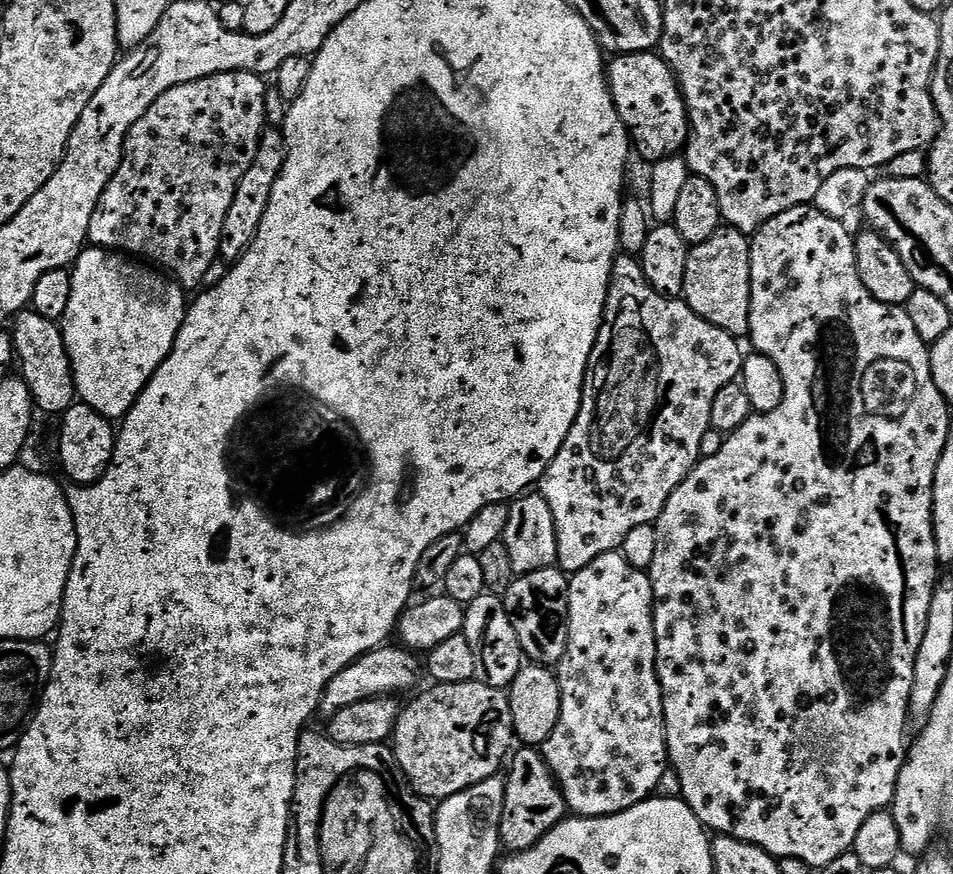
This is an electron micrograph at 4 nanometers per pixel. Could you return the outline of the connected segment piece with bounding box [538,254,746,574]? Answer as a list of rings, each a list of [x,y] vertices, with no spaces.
[[[617,255],[608,287],[608,301],[604,307],[604,321],[600,327],[598,338],[594,342],[594,350],[590,354],[588,369],[584,375],[584,389],[578,418],[574,422],[574,426],[570,426],[570,434],[566,434],[566,442],[562,442],[562,450],[558,450],[554,462],[550,462],[543,478],[538,481],[539,495],[546,498],[546,502],[550,506],[550,514],[554,514],[554,526],[558,534],[556,564],[565,572],[569,574],[577,572],[590,566],[590,562],[594,562],[594,558],[607,552],[623,549],[626,534],[630,534],[630,530],[634,530],[634,526],[656,523],[670,494],[674,494],[674,490],[678,490],[681,482],[691,474],[693,468],[702,459],[700,454],[702,437],[712,427],[710,409],[712,409],[714,397],[718,395],[718,390],[722,390],[722,386],[739,381],[746,355],[745,349],[740,349],[740,344],[741,341],[735,336],[726,334],[726,330],[718,330],[718,326],[706,322],[706,318],[698,318],[698,314],[694,314],[694,310],[690,310],[690,306],[685,304],[683,299],[658,294],[658,290],[654,290],[654,286],[650,286],[639,259],[635,255]]]

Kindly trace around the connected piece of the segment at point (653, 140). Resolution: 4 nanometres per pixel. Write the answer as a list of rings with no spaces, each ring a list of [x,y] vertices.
[[[655,51],[626,53],[617,55],[616,60],[607,65],[608,88],[612,91],[612,101],[620,115],[620,121],[628,127],[631,143],[640,151],[640,156],[647,162],[664,160],[667,156],[679,156],[685,151],[690,139],[688,107],[684,104],[684,95],[680,93],[680,83],[676,80],[672,68],[663,56]]]

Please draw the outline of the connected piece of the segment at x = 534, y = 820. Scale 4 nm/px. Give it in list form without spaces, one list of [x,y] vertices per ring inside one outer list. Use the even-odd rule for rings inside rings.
[[[520,746],[515,749],[506,768],[504,785],[506,802],[500,827],[500,843],[509,853],[530,850],[547,832],[554,830],[554,826],[565,820],[568,804],[564,801],[556,775],[550,770],[539,747]]]

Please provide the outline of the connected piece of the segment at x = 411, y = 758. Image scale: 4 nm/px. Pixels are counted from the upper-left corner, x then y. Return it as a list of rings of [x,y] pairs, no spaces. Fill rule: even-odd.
[[[478,679],[457,684],[433,683],[431,687],[401,707],[390,747],[396,753],[398,766],[414,791],[429,802],[439,802],[497,775],[513,751],[516,731],[505,689],[495,689]]]

